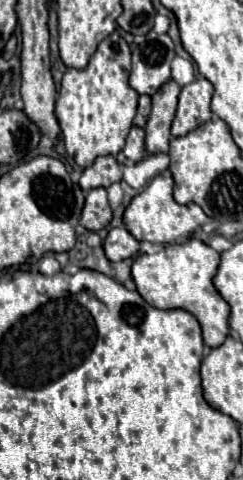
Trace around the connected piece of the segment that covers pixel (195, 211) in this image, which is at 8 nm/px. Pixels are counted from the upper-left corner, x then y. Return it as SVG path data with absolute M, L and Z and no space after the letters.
M155 176L149 186L143 188L143 192L139 192L131 202L129 206L125 208L125 214L123 214L123 224L125 228L141 242L141 240L147 240L147 242L153 242L153 244L171 244L171 242L177 242L181 238L187 238L191 236L191 232L199 226L199 224L205 224L209 222L209 218L205 216L205 212L197 206L197 204L187 204L187 206L181 206L173 200L173 178L171 176Z

